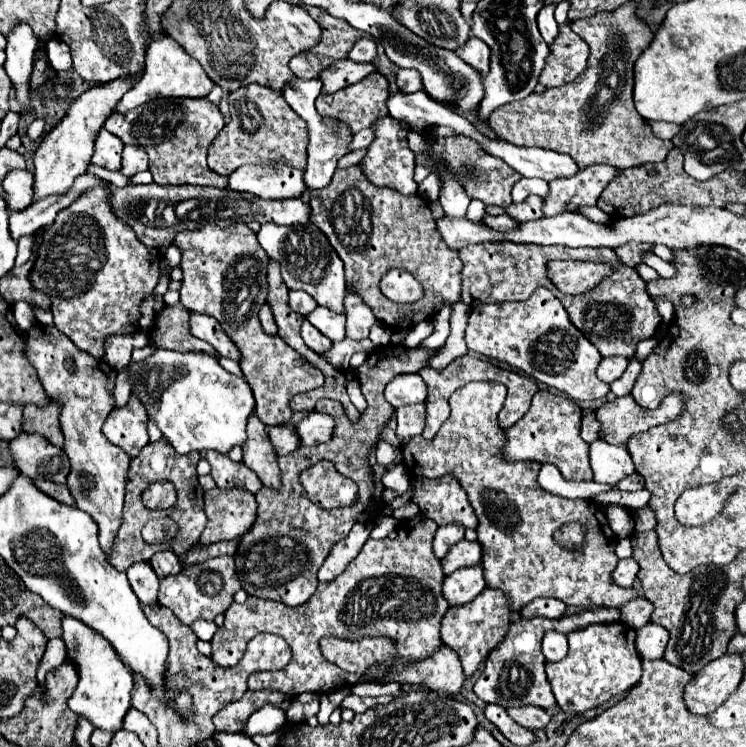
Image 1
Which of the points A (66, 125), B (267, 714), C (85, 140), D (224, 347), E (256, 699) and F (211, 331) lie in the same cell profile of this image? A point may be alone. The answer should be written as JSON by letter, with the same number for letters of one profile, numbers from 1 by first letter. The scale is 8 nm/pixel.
{"A":1,"B":2,"C":1,"D":3,"E":4,"F":3}

